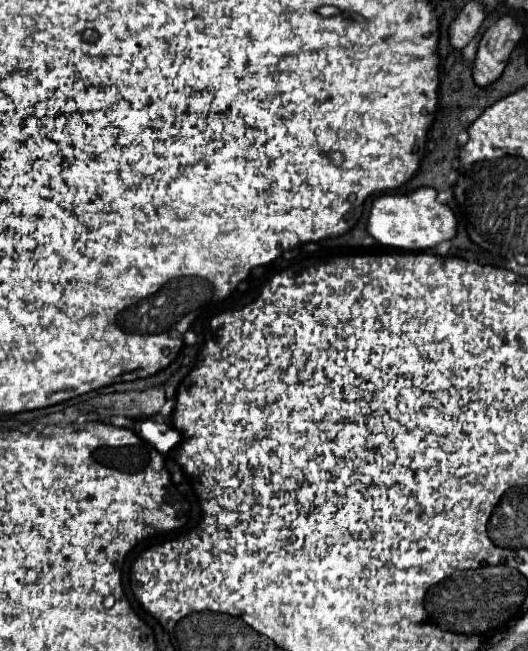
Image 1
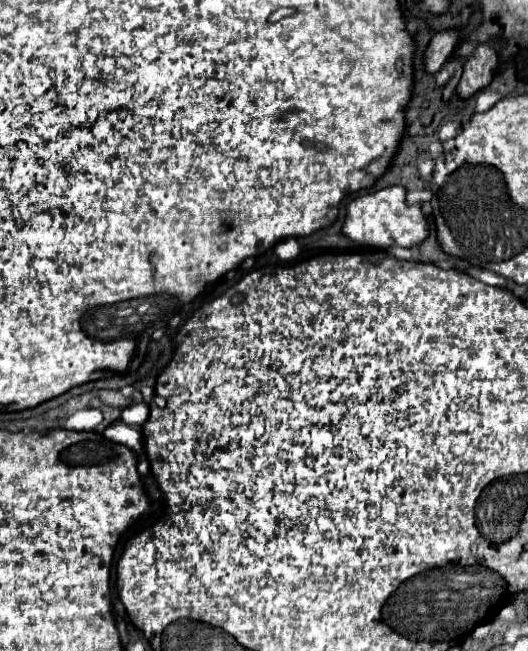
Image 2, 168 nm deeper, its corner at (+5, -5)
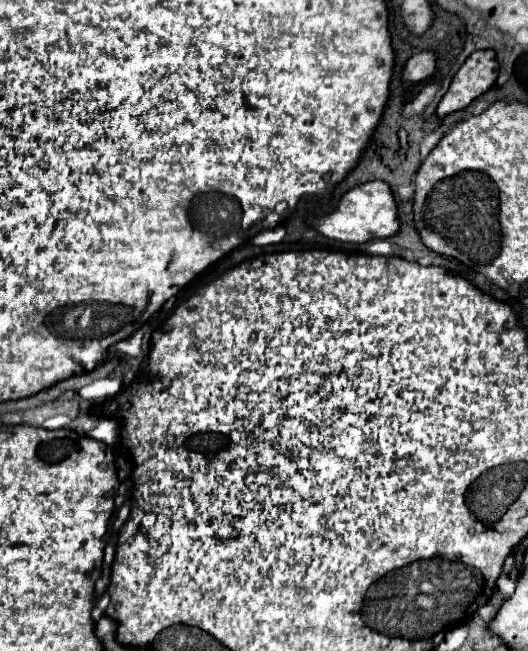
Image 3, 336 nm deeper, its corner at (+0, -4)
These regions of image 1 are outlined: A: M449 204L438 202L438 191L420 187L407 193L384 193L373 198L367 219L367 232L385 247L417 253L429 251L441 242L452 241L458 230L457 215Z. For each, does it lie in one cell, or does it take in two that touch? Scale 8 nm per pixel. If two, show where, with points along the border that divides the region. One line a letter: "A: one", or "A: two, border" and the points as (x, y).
A: one

